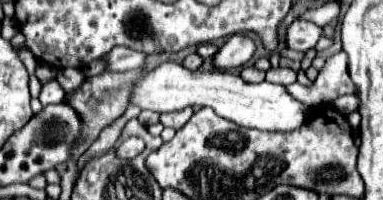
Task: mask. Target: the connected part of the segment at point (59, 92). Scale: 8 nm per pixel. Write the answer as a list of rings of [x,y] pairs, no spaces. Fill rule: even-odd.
[[[56,79],[46,81],[40,91],[40,103],[50,105],[50,103],[60,103],[60,101],[64,101],[64,89],[60,89],[60,83]]]

